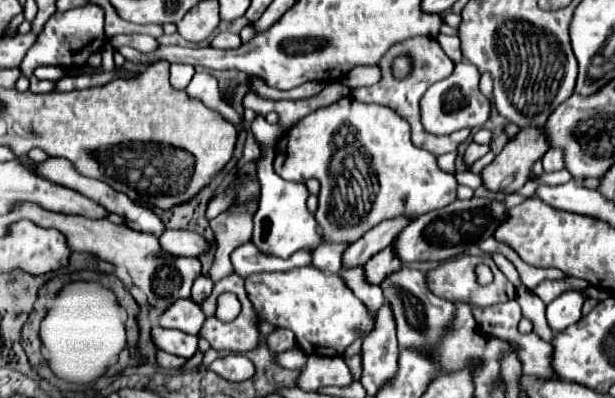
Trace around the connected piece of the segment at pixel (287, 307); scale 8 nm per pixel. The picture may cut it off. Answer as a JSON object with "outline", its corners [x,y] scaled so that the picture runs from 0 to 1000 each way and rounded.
{"outline":[[[512,668],[444,688],[408,688],[398,698],[398,724],[424,804],[473,829],[483,869],[499,894],[558,894],[561,874],[584,849],[587,819],[590,849],[610,824],[610,784],[597,779],[548,688],[522,683]]]}

